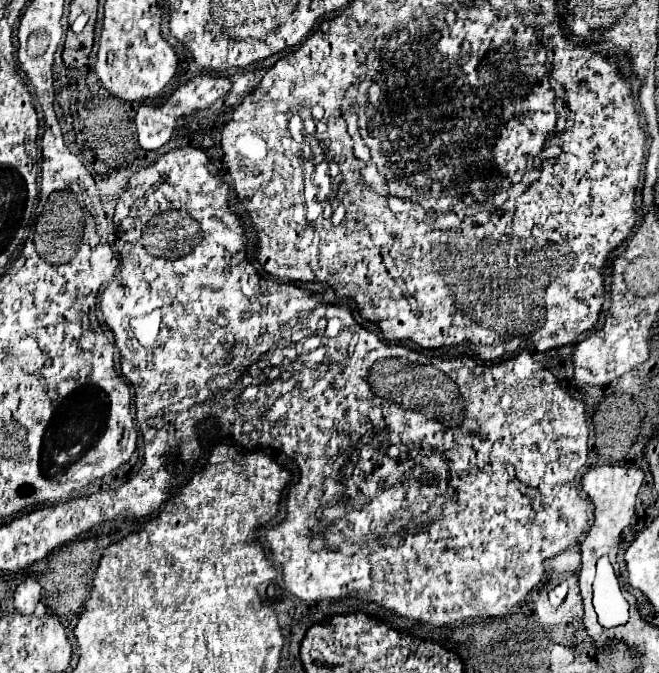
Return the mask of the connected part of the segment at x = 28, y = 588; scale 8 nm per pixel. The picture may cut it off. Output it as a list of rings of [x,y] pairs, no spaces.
[[[32,578],[24,580],[18,588],[18,596],[16,596],[16,610],[22,614],[32,614],[36,604],[40,600],[40,584]]]

